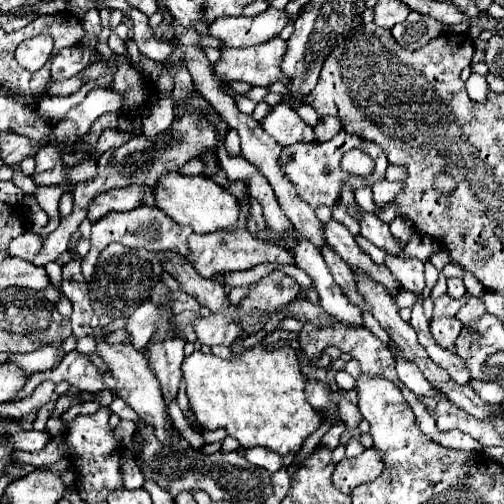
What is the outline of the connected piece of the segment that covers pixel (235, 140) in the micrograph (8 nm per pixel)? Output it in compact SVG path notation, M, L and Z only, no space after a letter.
M229 130L227 138L225 138L225 148L227 148L229 156L239 156L239 152L241 152L241 142L239 142L239 136L237 136L237 132Z

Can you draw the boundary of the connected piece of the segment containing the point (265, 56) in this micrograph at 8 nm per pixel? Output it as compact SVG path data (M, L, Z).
M273 38L265 44L249 48L223 48L221 58L213 64L221 84L241 80L251 86L267 86L277 80L287 84L279 66L287 52L287 42L283 38Z

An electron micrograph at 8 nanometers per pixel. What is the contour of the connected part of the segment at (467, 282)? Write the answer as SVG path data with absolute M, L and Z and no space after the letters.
M469 272L463 276L463 282L466 291L472 296L479 297L485 291L484 286L479 282L479 280Z

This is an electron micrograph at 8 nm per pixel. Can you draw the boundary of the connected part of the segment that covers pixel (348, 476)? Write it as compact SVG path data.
M369 448L359 458L343 458L333 472L333 486L339 488L343 494L351 494L363 482L375 480L383 470L383 462L377 450Z

